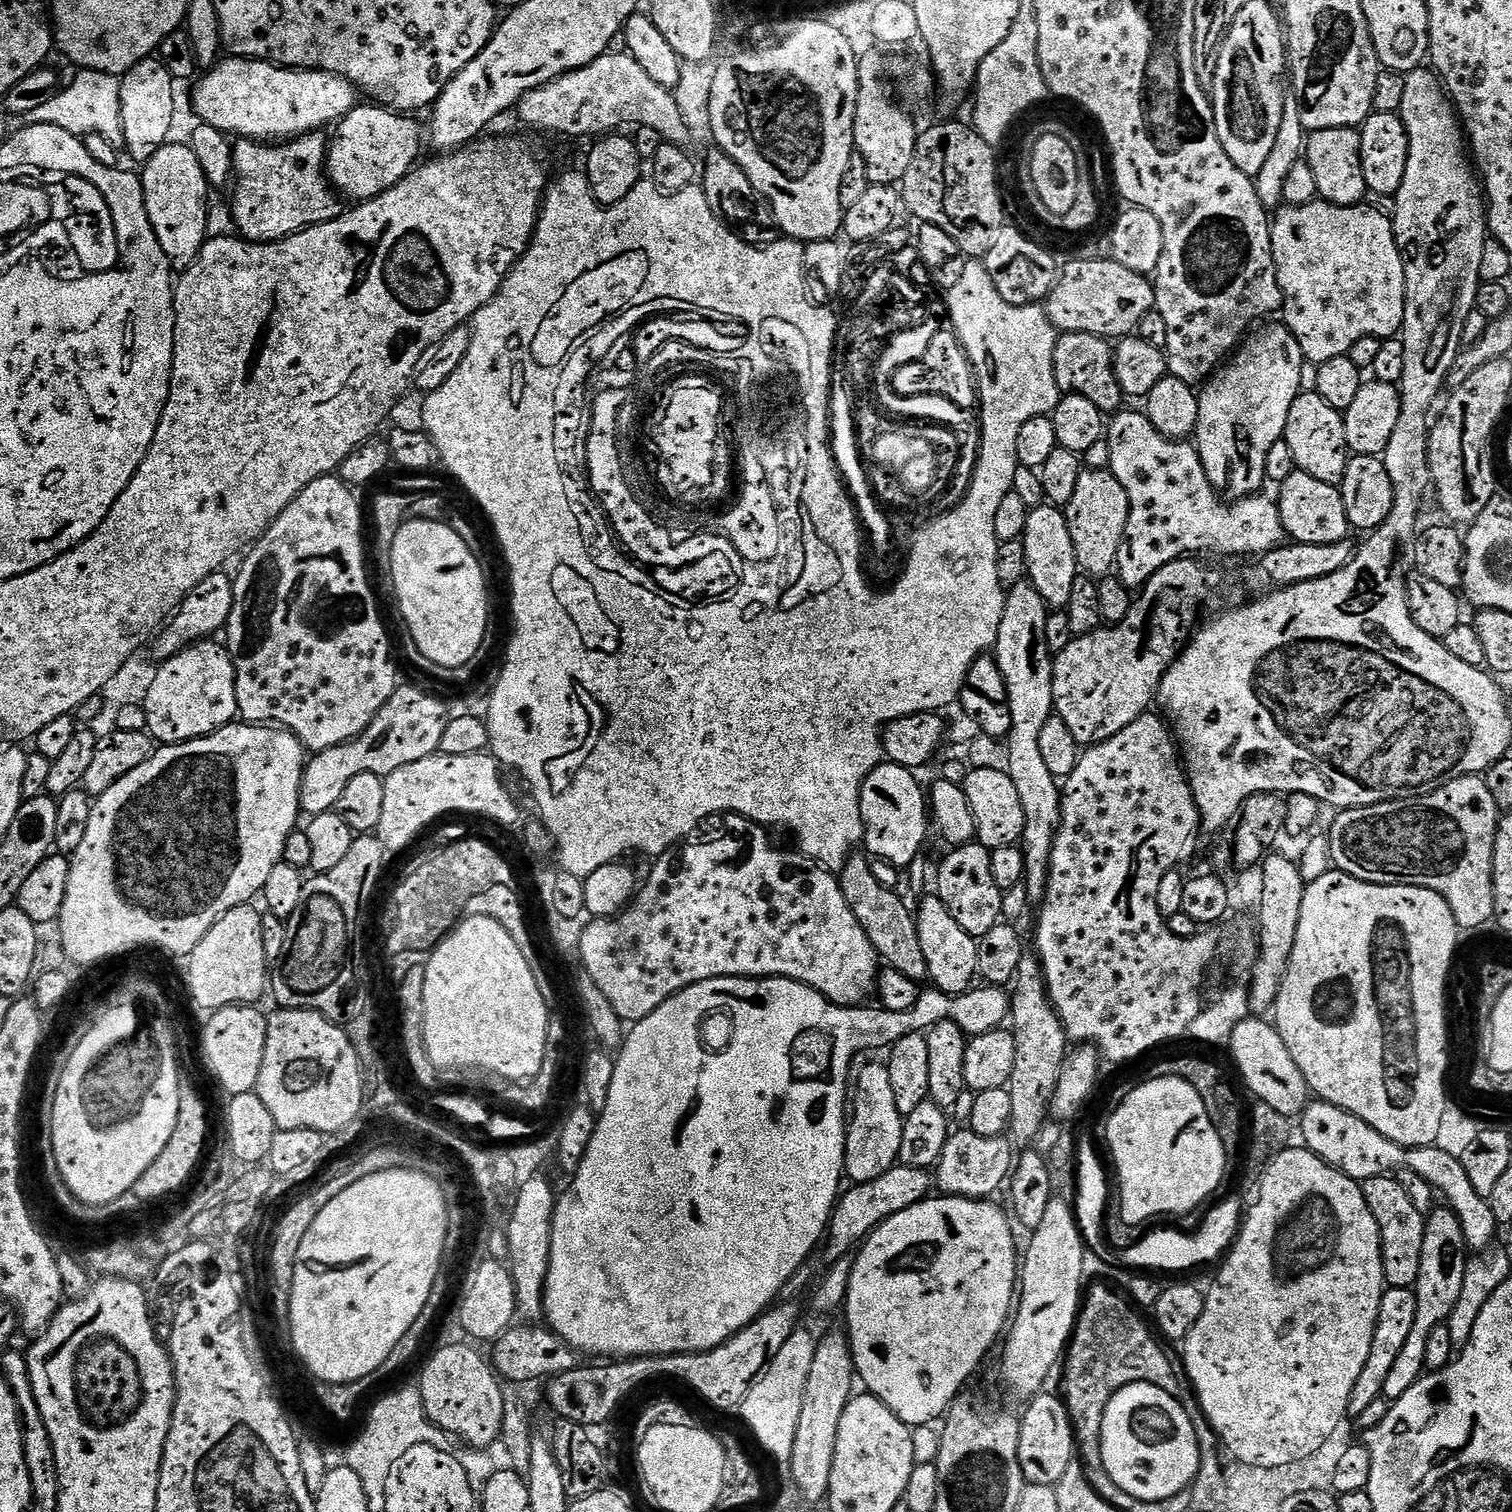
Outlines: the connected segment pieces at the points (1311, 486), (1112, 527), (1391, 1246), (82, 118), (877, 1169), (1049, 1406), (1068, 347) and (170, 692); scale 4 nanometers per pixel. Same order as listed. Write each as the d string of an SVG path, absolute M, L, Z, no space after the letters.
M1297 470L1290 474L1290 478L1286 478L1286 482L1278 485L1278 492L1282 526L1295 543L1329 544L1349 539L1346 506L1337 485L1318 482L1318 478L1310 478L1310 474Z
M1088 468L1081 471L1074 498L1063 509L1070 526L1070 538L1074 538L1074 554L1077 565L1093 578L1103 578L1115 569L1118 550L1124 544L1128 521L1126 490L1110 470Z
M1385 1174L1365 1180L1362 1187L1366 1206L1370 1206L1374 1222L1378 1222L1384 1283L1390 1288L1412 1288L1418 1278L1418 1266L1422 1266L1425 1213L1414 1207L1414 1202L1410 1202L1406 1190L1402 1190L1400 1183L1391 1175Z
M81 69L72 85L63 88L62 92L57 92L52 96L50 102L46 102L38 110L31 111L20 117L23 125L48 124L62 127L81 138L89 134L98 134L106 139L114 147L121 147L124 143L124 135L121 128L121 92L120 81L117 77L108 75L102 71L90 71Z
M883 1063L868 1064L860 1072L860 1077L854 1080L854 1100L856 1105L851 1105L850 1119L846 1124L844 1138L844 1170L847 1179L852 1184L870 1182L878 1178L886 1170L890 1170L900 1159L900 1147L902 1146L902 1130L904 1129L904 1117L898 1114L898 1106L894 1106L894 1090L890 1086L890 1074Z
M1037 1394L1027 1401L1028 1409L1020 1416L1020 1437L1018 1438L1018 1462L1025 1481L1038 1486L1054 1486L1066 1474L1066 1466L1074 1459L1077 1451L1073 1435L1072 1419L1067 1406L1059 1395Z
M1077 332L1063 333L1057 339L1054 350L1054 378L1061 393L1090 398L1090 402L1094 402L1094 406L1098 406L1100 412L1115 413L1123 405L1120 403L1125 403L1126 397L1118 386L1118 378L1112 365L1113 351L1113 345L1103 336Z
M210 639L199 644L191 644L189 648L183 648L177 656L171 656L157 667L154 684L142 705L148 723L147 731L153 741L161 745L183 744L185 740L197 740L200 736L217 732L237 719L234 662L227 647L223 643L216 643L215 639Z

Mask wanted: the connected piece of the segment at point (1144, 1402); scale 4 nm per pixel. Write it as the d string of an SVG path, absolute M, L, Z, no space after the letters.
M1134 1382L1113 1394L1100 1417L1102 1462L1120 1492L1145 1502L1174 1498L1191 1489L1201 1468L1200 1446L1184 1404L1173 1393Z

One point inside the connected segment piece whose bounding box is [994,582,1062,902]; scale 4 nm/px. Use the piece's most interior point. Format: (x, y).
(1021, 650)

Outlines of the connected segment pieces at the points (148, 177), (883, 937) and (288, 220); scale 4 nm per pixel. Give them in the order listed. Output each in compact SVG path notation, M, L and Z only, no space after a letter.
M164 144L143 165L142 179L144 182L144 201L146 202L146 214L150 214L150 226L154 234L158 234L158 242L162 242L162 250L166 250L168 261L173 269L183 270L189 268L198 258L200 247L207 237L207 210L210 201L210 185L202 167L198 164L195 151L186 145Z
M864 854L849 856L846 866L838 873L838 879L842 894L846 898L846 906L850 906L854 918L858 918L858 926L866 930L866 938L870 938L870 946L874 946L877 957L887 967L904 974L910 980L927 981L928 967L918 938L916 917L913 909L908 909L900 901L901 893L882 886L882 882L874 878L872 860Z
M317 130L315 132L307 132L305 136L298 136L295 140L287 142L261 142L258 140L245 140L243 138L237 139L232 144L232 170L234 173L234 184L236 182L236 189L232 192L230 197L230 207L232 210L233 222L235 224L235 231L239 233L245 240L253 242L271 242L273 240L282 240L286 236L291 236L293 232L301 232L304 228L313 228L315 224L325 224L339 216L342 211L341 197L338 195L335 188L332 187L328 173L326 171L326 157L328 155L328 140L323 131Z

